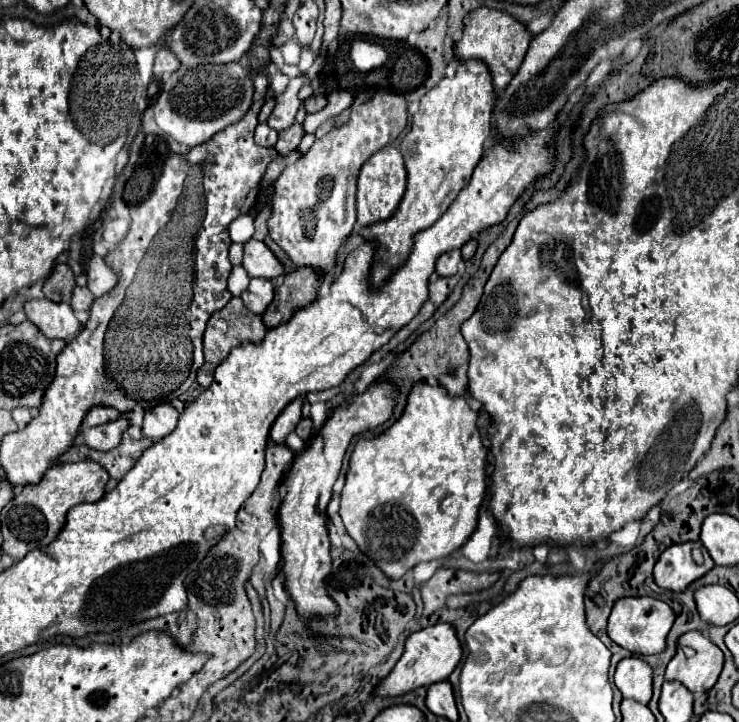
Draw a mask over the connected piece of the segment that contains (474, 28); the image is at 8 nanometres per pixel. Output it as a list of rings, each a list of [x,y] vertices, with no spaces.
[[[479,7],[463,19],[463,35],[455,43],[455,59],[461,63],[465,63],[467,59],[483,61],[493,77],[493,87],[505,89],[513,79],[513,75],[519,71],[519,65],[523,63],[523,57],[529,49],[529,43],[531,43],[531,35],[513,17],[501,11]]]

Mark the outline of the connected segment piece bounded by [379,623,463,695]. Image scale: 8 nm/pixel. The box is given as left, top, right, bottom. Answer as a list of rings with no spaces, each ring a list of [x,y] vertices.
[[[439,623],[433,627],[425,627],[421,631],[415,631],[409,635],[409,639],[405,643],[403,657],[397,661],[391,675],[387,679],[383,679],[383,683],[379,685],[379,695],[401,695],[401,693],[413,691],[423,685],[439,683],[455,671],[455,667],[459,665],[461,659],[463,659],[463,647],[457,639],[453,625]]]

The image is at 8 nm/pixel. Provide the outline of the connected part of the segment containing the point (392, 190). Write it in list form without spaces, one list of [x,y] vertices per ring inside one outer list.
[[[393,145],[383,147],[381,151],[377,151],[363,167],[359,173],[359,183],[357,183],[357,223],[361,227],[367,227],[371,223],[389,219],[393,215],[393,211],[397,209],[397,203],[401,201],[403,193],[405,193],[405,165],[403,165],[403,157],[399,153],[399,149],[395,149]]]

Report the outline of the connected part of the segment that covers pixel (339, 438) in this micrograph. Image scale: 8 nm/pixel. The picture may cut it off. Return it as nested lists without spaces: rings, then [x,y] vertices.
[[[389,383],[369,385],[365,393],[359,393],[351,399],[349,407],[339,407],[325,421],[321,431],[311,439],[301,459],[297,459],[289,471],[287,495],[279,505],[279,529],[281,529],[281,553],[283,553],[283,571],[285,571],[285,589],[297,605],[299,615],[335,615],[337,605],[329,599],[325,591],[325,579],[331,571],[331,553],[329,537],[325,527],[327,503],[331,499],[331,487],[337,481],[341,471],[343,455],[349,447],[349,439],[361,431],[375,429],[385,423],[393,411],[395,393]]]

